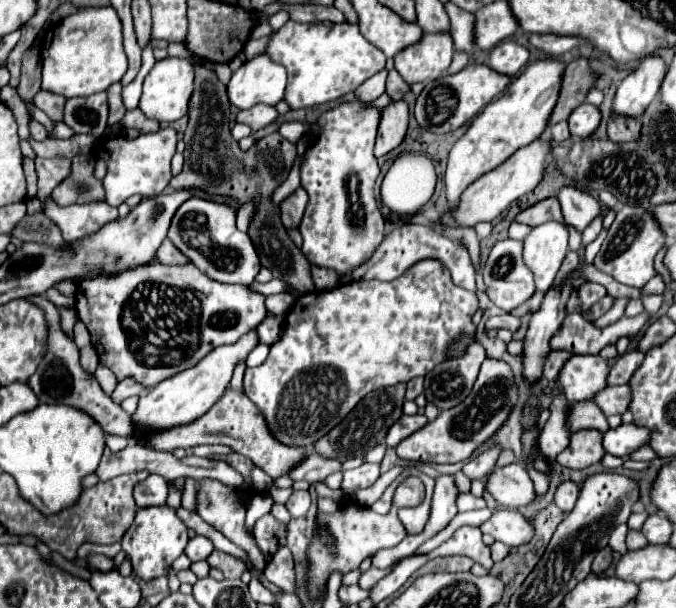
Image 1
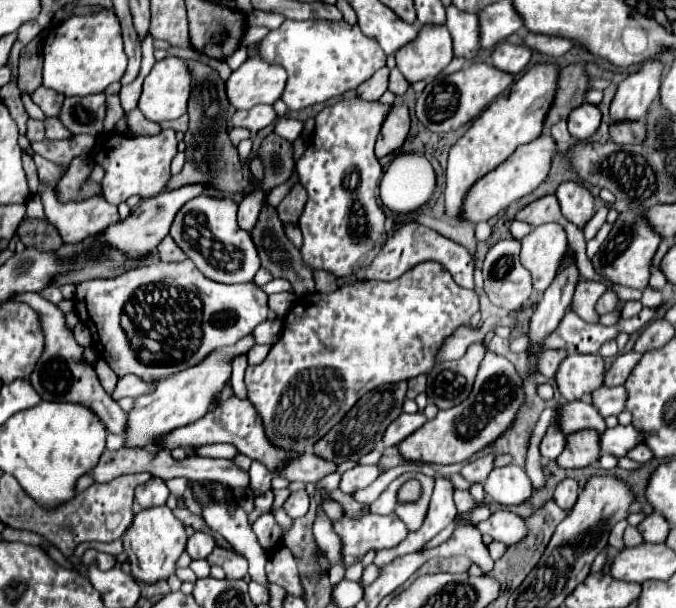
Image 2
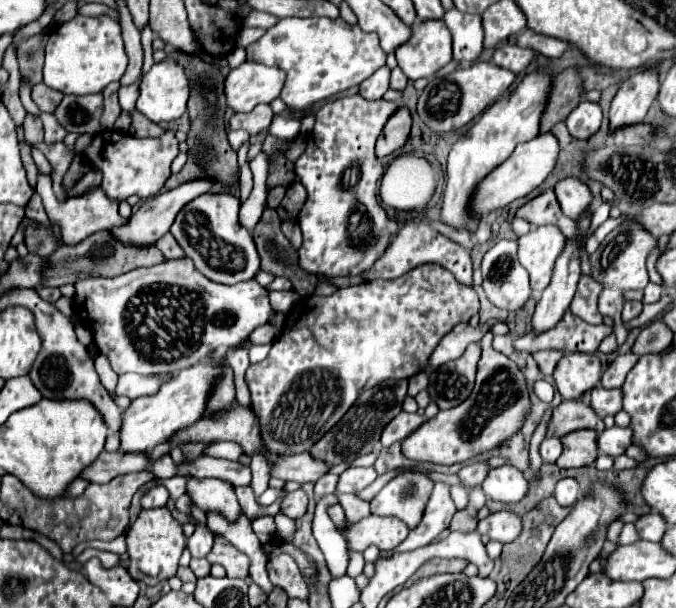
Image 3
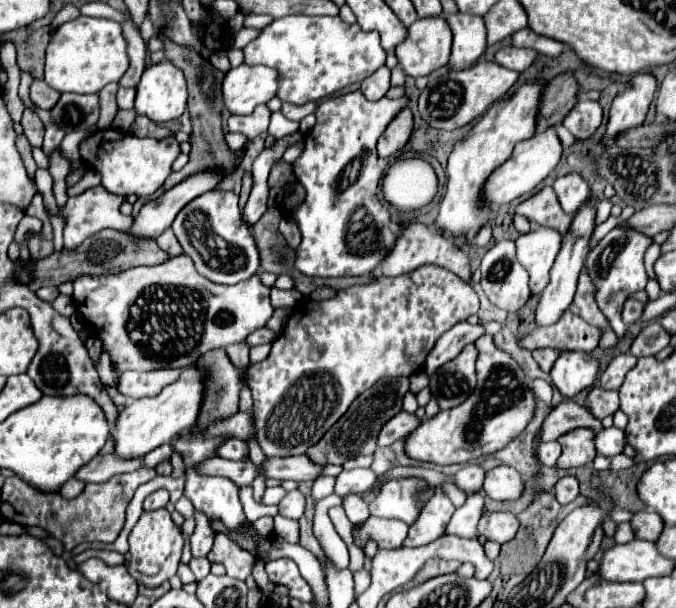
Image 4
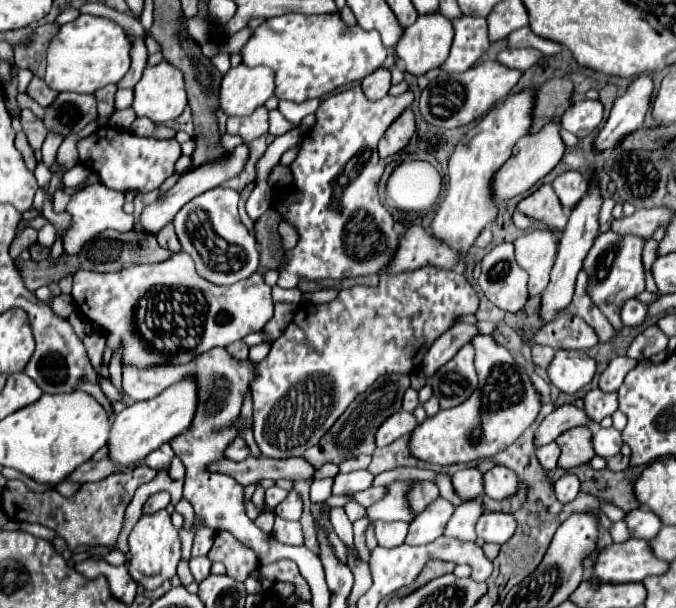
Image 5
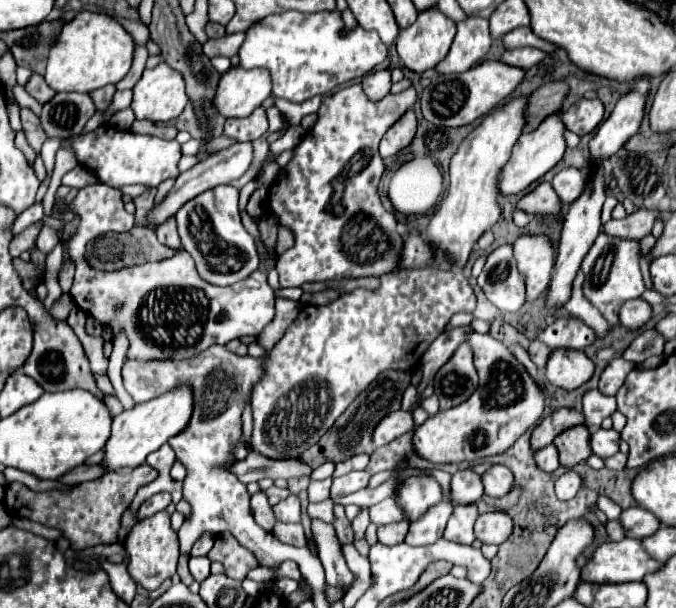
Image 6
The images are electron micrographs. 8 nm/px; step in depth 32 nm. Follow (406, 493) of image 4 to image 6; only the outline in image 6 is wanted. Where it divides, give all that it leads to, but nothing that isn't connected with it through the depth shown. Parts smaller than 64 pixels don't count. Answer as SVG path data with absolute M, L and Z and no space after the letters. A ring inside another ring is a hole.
M390 496L370 508L370 521L374 524L388 524L402 520L404 520L404 516L402 516L402 510L398 508L394 496Z

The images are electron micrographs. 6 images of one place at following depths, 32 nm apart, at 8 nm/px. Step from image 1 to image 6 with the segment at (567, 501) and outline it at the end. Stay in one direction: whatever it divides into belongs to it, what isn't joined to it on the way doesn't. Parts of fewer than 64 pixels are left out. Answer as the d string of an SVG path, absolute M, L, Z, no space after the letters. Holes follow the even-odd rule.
M566 470L562 476L556 478L556 496L560 500L570 500L576 496L576 492L582 486L582 478L574 470Z

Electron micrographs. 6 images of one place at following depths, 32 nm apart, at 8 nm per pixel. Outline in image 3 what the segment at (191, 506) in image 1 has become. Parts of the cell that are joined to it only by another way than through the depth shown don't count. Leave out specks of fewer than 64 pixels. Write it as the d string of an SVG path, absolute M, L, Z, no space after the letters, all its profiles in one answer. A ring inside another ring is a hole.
M194 504L191 505L191 514L196 520L196 528L190 538L188 538L188 548L192 558L204 558L214 544L214 534L208 528L206 514Z

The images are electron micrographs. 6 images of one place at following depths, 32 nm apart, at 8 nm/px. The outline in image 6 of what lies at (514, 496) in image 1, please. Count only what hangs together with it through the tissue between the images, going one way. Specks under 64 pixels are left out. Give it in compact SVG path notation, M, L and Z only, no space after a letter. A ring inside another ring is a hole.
M494 464L482 474L482 484L484 484L484 492L488 496L500 498L506 492L510 492L510 488L514 484L514 476L510 474L510 470L506 466Z

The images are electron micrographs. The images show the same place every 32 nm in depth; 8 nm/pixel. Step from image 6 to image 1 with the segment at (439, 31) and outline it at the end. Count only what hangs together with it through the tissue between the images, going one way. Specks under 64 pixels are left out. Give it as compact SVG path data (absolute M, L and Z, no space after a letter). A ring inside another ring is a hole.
M424 32L420 38L420 44L414 44L412 48L404 48L404 52L398 52L394 56L394 68L400 72L400 76L412 86L416 82L430 82L436 80L444 70L450 66L454 56L454 46L452 46L452 36L444 32Z

